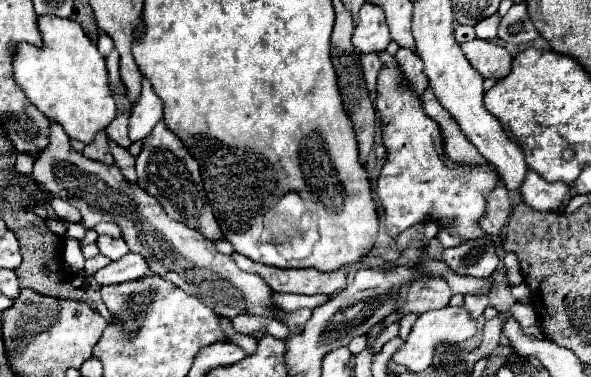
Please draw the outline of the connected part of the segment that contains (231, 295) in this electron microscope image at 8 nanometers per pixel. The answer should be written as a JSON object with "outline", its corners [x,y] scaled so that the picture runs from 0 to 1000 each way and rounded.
{"outline":[[[83,324],[83,382],[63,408],[52,467],[83,515],[127,546],[140,573],[144,605],[161,605],[164,589],[178,584],[201,594],[222,668],[239,674],[262,727],[337,790],[364,833],[387,844],[401,833],[459,844],[459,822],[469,822],[459,801],[462,769],[445,748],[445,737],[404,716],[401,700],[387,679],[367,668],[360,642],[354,642],[337,610],[289,584],[272,541],[266,541],[266,525],[252,520],[232,488],[218,488],[195,435],[181,440],[127,403],[103,329]]]}

